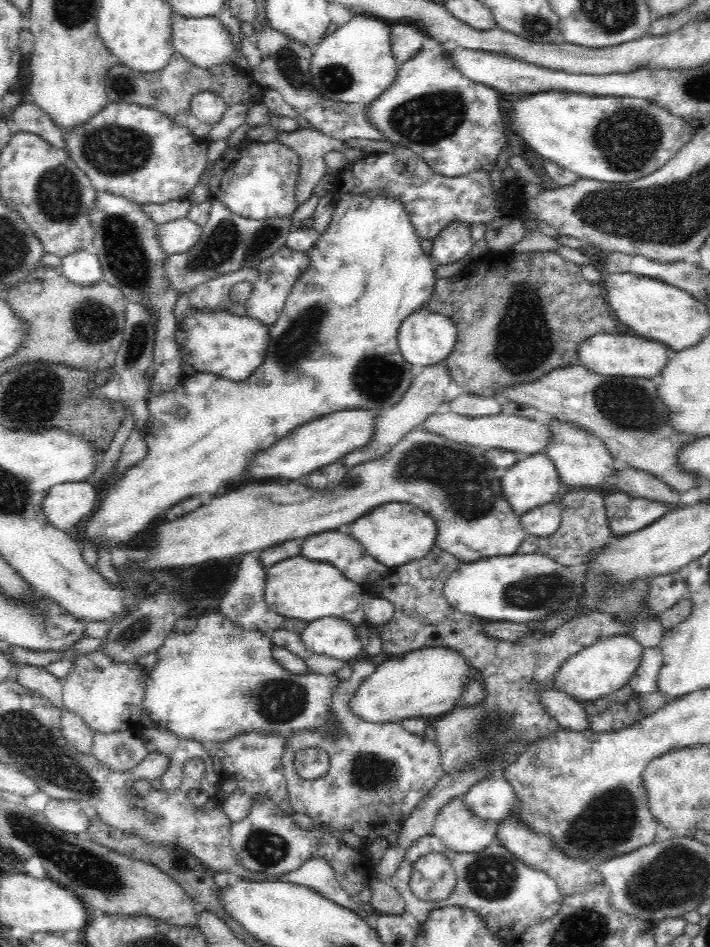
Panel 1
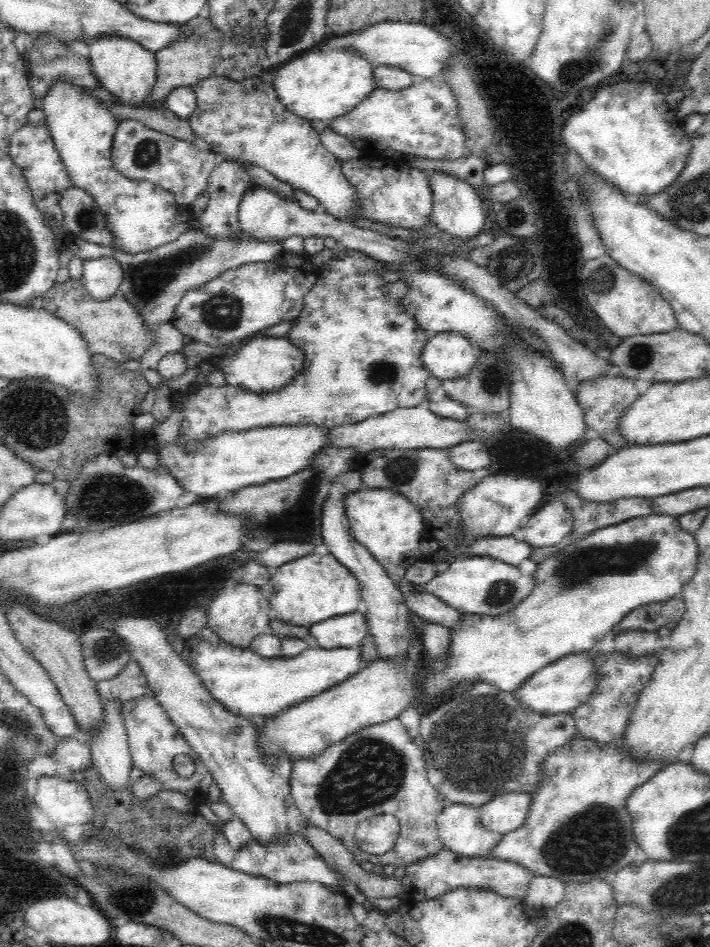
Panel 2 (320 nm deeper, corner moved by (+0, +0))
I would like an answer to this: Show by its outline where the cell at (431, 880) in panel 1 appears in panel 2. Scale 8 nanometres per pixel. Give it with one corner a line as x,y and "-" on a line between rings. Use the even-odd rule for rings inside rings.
398,718
382,722
360,730
344,738
343,742
329,746
320,756
300,758
293,762
291,774
291,797
306,819
306,824
328,832
352,853
356,864
372,862
374,866
410,866
420,860
434,856
445,848
437,834
437,816
442,812
446,802
439,792
428,781
427,767
424,761
424,750
419,741
406,735
-
390,813
396,815
399,836
387,853
374,856
360,850
355,842
355,831
358,822
374,814

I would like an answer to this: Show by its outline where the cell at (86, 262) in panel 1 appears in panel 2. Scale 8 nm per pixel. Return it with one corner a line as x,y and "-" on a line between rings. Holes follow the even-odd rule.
111,257
84,261
81,282
88,296
104,301
116,296
124,284
124,269

